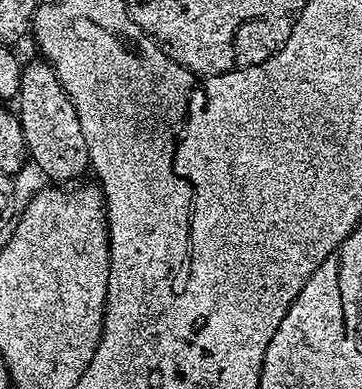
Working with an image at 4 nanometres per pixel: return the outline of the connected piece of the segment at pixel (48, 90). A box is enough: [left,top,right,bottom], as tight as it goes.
[18,58,88,186]

